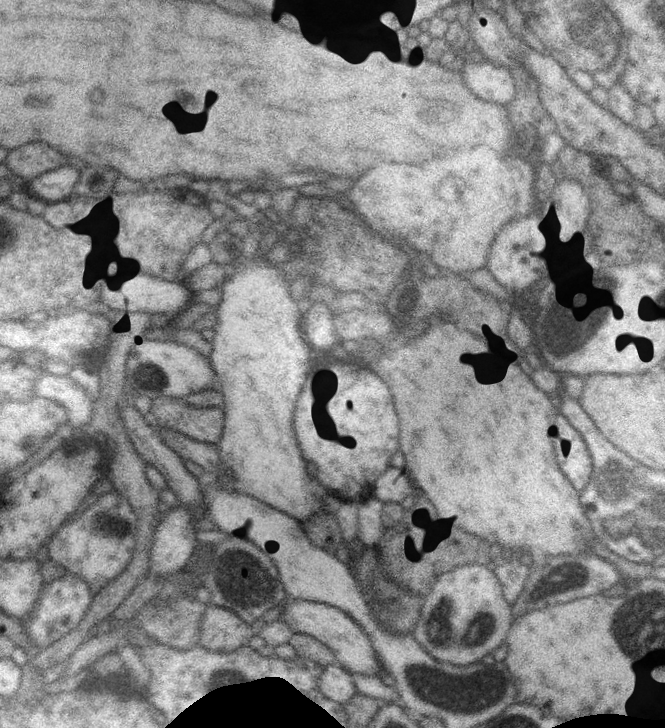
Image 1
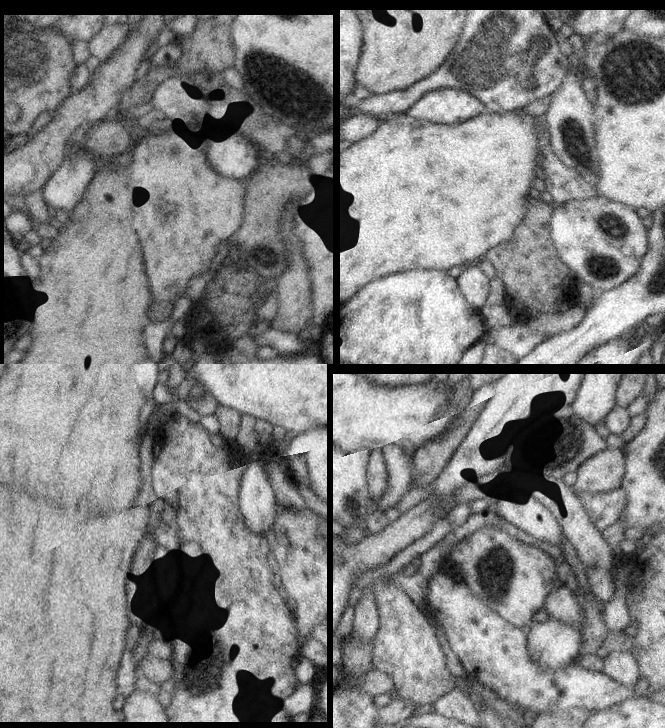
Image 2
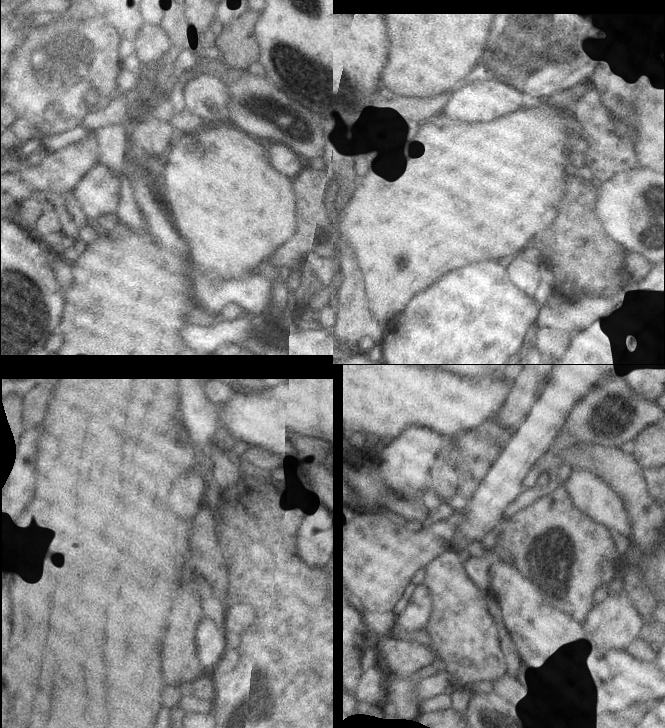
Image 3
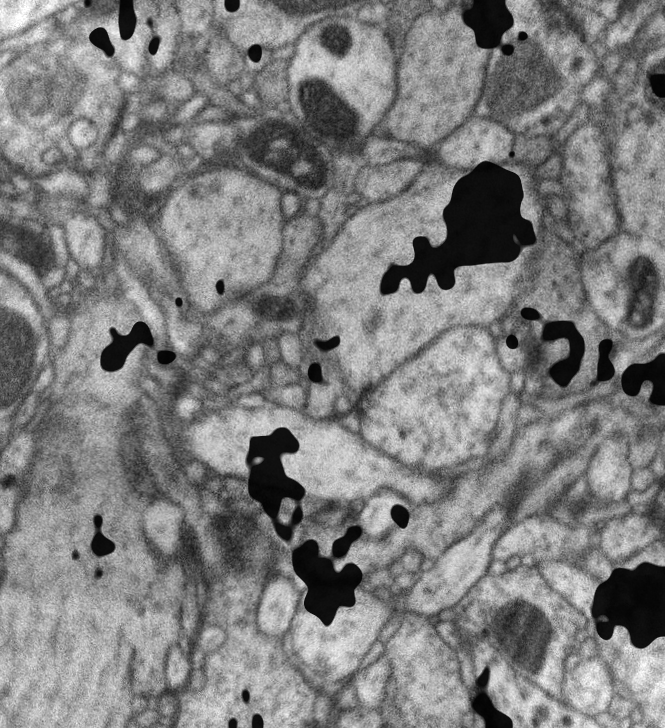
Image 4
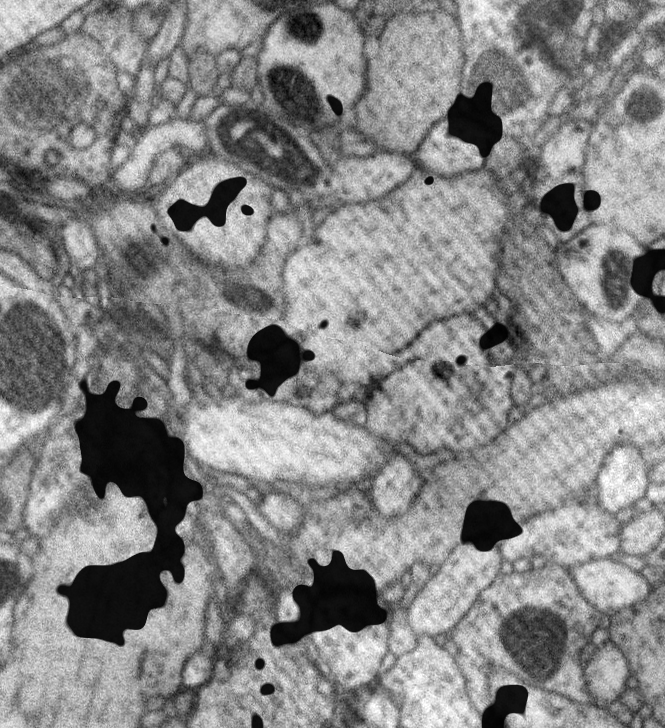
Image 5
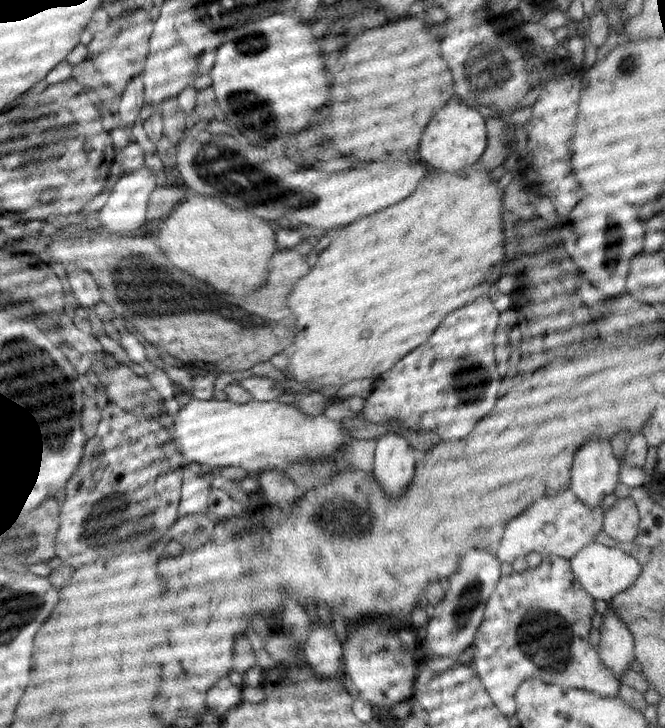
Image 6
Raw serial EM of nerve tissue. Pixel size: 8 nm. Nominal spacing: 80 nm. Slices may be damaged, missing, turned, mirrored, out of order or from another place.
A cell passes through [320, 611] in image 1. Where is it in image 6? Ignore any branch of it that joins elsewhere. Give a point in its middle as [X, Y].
[595, 469]

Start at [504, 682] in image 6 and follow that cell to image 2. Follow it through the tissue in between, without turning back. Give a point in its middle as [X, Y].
[511, 578]

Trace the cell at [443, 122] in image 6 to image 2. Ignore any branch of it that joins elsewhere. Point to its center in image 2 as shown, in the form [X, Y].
[446, 106]

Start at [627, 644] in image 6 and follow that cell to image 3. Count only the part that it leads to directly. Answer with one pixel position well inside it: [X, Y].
[612, 625]

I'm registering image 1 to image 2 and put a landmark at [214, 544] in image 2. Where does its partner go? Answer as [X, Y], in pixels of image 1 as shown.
[75, 243]

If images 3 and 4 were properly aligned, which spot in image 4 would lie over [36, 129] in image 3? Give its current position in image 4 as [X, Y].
[24, 163]

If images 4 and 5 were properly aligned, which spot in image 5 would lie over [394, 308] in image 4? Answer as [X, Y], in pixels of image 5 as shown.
[384, 302]

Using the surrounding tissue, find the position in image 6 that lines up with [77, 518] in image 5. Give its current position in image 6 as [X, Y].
[99, 540]

